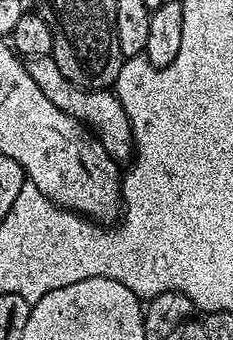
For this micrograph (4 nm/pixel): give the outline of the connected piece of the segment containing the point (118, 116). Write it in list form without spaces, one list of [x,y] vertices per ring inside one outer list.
[[[50,55],[48,57],[30,57],[24,62],[25,70],[35,79],[39,86],[39,91],[59,107],[59,111],[67,111],[75,119],[79,119],[88,129],[93,132],[99,143],[113,158],[119,163],[125,163],[132,158],[135,150],[133,148],[133,132],[131,123],[127,119],[127,111],[123,111],[123,103],[118,99],[116,92],[109,89],[81,89],[55,63],[55,59]]]

